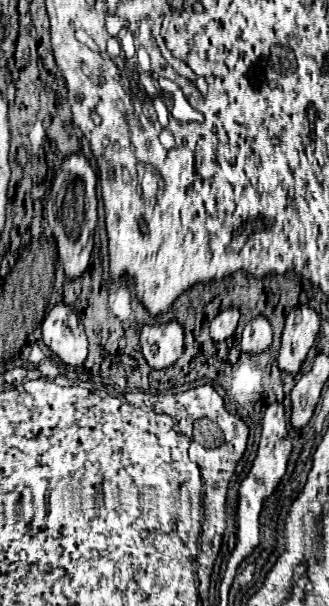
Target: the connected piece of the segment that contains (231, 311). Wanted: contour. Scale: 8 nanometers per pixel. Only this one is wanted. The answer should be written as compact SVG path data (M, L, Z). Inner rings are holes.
M228 308L228 310L220 312L212 320L212 324L210 324L210 336L212 336L212 340L214 342L228 340L234 334L236 326L238 326L238 316L240 316L238 314L238 308Z

